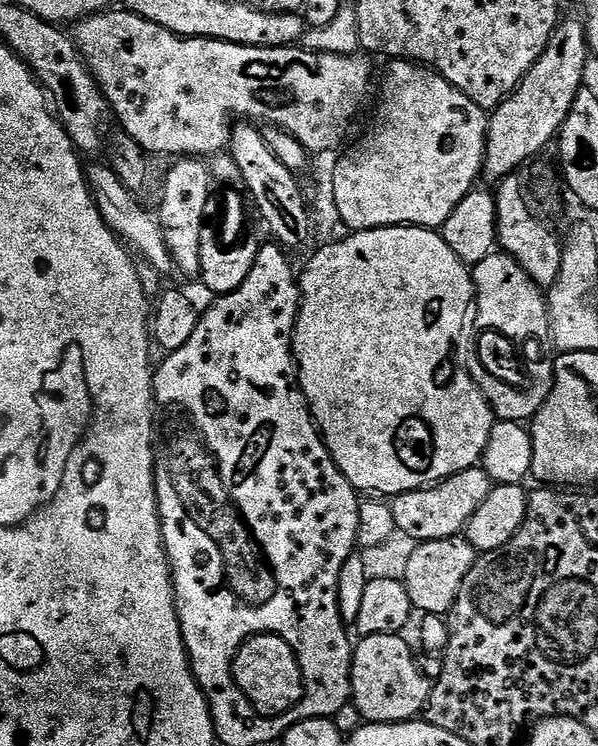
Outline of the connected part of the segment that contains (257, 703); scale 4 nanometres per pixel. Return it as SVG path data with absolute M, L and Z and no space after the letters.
M260 633L245 640L232 662L232 676L256 712L264 717L291 713L293 706L304 696L304 678L297 656L276 633Z

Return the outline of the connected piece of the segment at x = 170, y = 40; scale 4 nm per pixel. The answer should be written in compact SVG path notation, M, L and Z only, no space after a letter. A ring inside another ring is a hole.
M116 11L95 12L75 21L76 48L104 92L114 120L149 154L208 158L223 153L232 143L237 118L286 130L310 154L328 152L347 138L348 127L359 114L372 84L372 68L368 65L369 57L364 54L339 56L333 52L309 52L303 46L251 48L225 40L185 38L162 26L154 26L154 22L146 22L137 12Z

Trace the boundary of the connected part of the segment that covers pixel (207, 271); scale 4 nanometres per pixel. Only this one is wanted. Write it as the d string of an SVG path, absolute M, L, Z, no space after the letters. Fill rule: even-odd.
M236 186L233 192L224 196L220 205L213 207L210 212L211 219L218 223L205 222L202 226L202 266L198 277L216 296L225 296L228 292L236 292L242 282L246 282L246 274L256 261L256 255L262 243L262 237L256 233L258 213L256 205L252 203L252 196L243 187Z

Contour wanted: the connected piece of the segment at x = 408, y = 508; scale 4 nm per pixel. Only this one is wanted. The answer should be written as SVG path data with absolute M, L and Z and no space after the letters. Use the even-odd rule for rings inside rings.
M482 466L467 468L440 483L418 490L403 492L391 497L394 522L397 529L410 534L417 542L425 540L451 540L467 529L470 518L474 518L478 506L486 502L494 487L493 480Z

